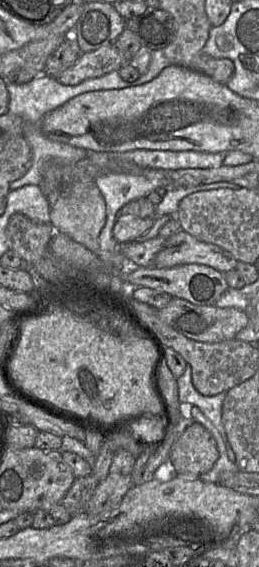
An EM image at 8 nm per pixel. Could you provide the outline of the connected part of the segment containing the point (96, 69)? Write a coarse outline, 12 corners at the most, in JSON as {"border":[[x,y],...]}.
{"border":[[114,46],[82,53],[57,80],[74,86],[129,63]]}

